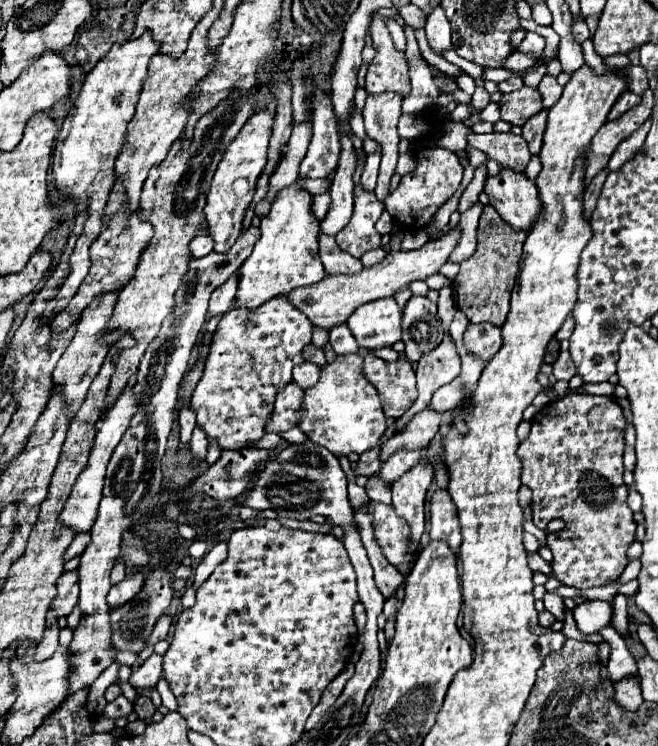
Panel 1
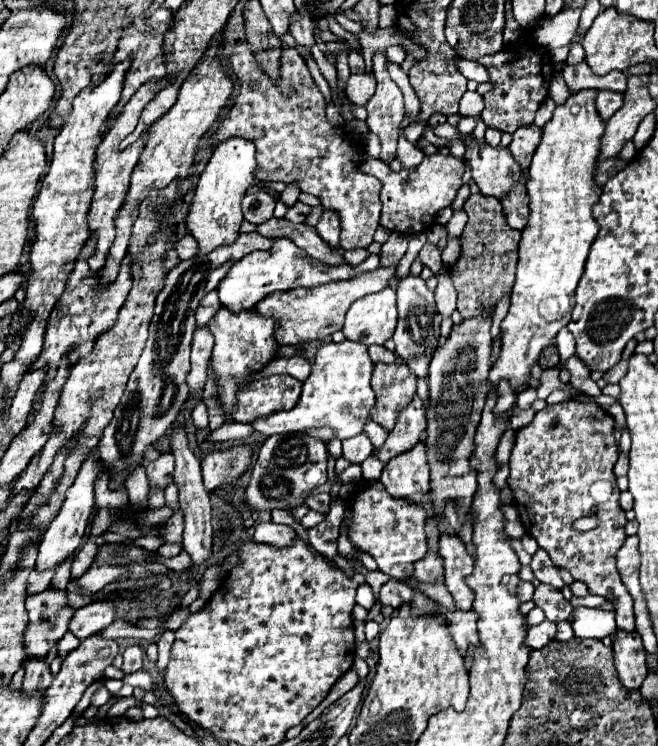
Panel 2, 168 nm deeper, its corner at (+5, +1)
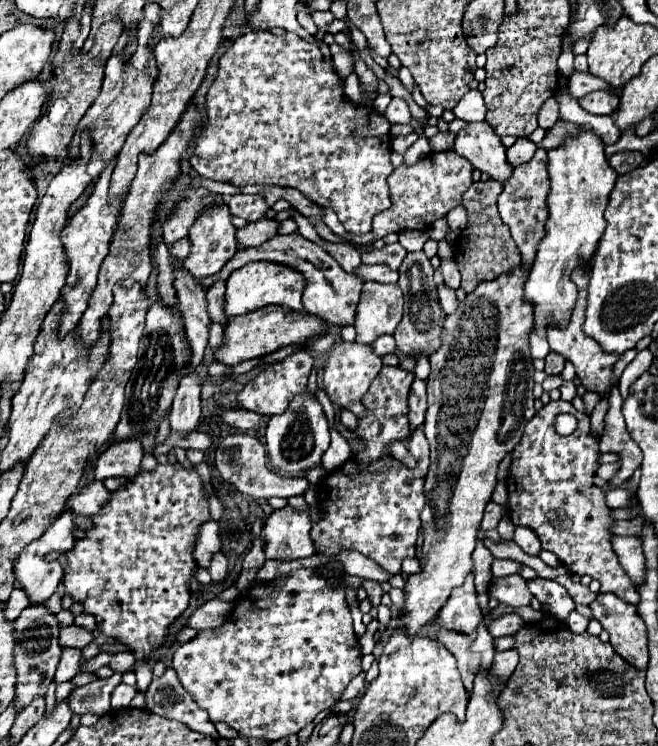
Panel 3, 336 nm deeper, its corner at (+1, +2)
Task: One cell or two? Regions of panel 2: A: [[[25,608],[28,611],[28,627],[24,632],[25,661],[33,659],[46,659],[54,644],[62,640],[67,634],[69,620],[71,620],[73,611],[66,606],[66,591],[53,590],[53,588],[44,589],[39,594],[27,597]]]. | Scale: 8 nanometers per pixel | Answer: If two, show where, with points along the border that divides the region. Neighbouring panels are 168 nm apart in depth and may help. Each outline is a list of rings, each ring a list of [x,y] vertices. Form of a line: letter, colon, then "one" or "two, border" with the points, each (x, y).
A: one

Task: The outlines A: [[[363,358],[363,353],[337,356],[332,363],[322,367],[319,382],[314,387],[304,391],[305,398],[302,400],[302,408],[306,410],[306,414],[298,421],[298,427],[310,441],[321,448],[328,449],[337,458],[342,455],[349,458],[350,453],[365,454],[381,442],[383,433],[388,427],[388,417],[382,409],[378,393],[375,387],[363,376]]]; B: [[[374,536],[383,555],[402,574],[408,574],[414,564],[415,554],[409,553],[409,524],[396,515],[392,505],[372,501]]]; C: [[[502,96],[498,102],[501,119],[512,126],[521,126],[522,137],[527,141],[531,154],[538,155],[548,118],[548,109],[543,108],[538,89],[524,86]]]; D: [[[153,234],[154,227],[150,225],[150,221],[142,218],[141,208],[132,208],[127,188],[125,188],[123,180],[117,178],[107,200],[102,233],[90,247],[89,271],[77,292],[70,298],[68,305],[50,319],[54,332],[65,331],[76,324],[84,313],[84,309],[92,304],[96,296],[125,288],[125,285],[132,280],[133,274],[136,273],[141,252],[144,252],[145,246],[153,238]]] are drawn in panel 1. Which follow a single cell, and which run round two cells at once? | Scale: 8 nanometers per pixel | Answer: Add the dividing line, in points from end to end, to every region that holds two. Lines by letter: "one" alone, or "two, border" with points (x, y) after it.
A: one
B: one
C: two, border (543, 108), (533, 114), (522, 125), (522, 128)
D: one

